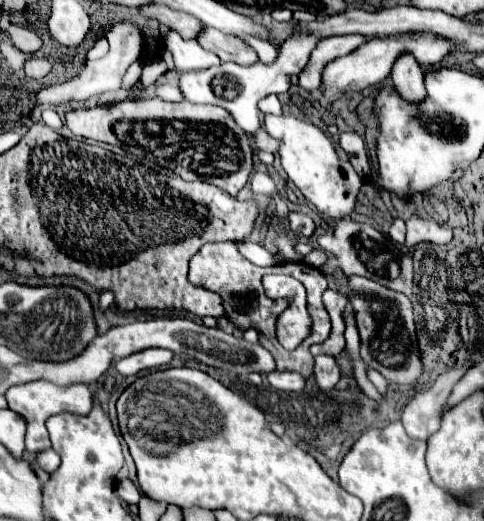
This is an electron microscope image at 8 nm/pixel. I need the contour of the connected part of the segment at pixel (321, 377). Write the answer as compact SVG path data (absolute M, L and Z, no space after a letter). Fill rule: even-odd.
M317 355L315 357L315 379L321 389L333 389L341 379L341 367L335 357Z

